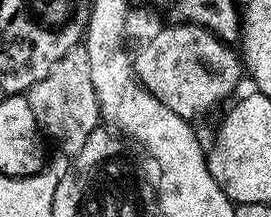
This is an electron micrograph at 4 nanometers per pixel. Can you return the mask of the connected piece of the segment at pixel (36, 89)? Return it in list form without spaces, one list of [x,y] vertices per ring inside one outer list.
[[[84,43],[66,51],[66,55],[62,55],[62,59],[50,67],[45,77],[28,88],[26,96],[30,111],[34,111],[36,124],[49,138],[52,136],[68,155],[76,154],[90,133],[101,124],[98,96],[90,81],[90,57]]]

